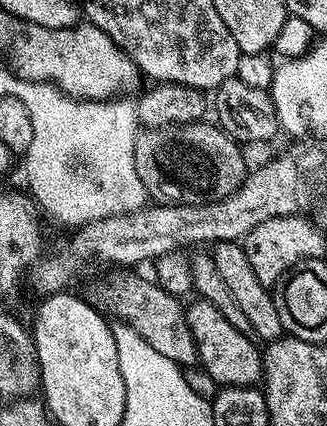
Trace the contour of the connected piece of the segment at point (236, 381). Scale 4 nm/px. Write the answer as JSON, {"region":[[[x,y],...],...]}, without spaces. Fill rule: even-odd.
{"region":[[[200,298],[194,299],[194,301],[193,305],[191,303],[188,305],[185,317],[197,343],[200,367],[204,368],[207,374],[211,374],[211,378],[215,378],[215,382],[219,386],[247,388],[256,385],[263,376],[263,352],[260,347],[256,348],[258,345],[255,343],[254,337],[244,336],[239,330],[235,330],[235,326],[231,326],[231,322],[227,322],[227,318],[223,318],[223,314],[211,301]]]}

